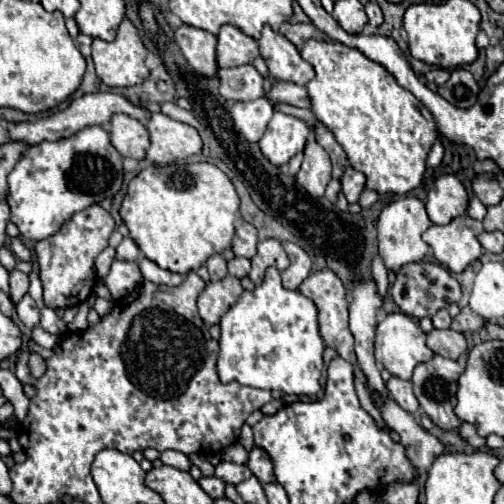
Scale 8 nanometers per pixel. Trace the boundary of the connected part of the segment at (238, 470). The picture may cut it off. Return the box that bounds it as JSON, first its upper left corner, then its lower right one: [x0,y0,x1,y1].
[216,461,252,483]

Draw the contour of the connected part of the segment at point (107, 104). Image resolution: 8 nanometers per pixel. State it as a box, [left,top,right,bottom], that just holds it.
[10,93,152,145]

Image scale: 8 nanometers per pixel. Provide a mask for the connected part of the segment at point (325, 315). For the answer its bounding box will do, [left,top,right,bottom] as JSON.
[298,269,356,365]

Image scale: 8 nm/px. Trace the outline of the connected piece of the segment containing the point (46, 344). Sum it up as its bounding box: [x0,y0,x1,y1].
[32,327,60,349]

